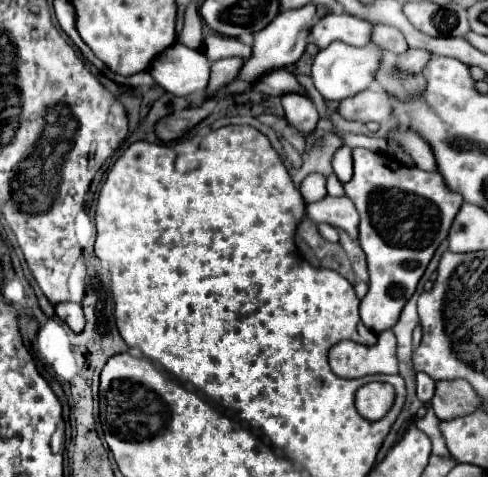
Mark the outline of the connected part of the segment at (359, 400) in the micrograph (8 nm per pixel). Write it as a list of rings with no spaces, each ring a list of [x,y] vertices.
[[[365,384],[361,390],[357,390],[355,406],[361,416],[367,416],[369,420],[383,418],[391,404],[381,404],[381,384]]]

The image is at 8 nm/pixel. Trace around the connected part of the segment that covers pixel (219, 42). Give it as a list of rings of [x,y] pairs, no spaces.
[[[207,32],[203,36],[203,54],[215,62],[219,58],[227,58],[227,56],[233,56],[233,54],[241,54],[241,58],[249,58],[251,54],[251,48],[241,44],[239,40],[233,40],[233,38],[225,38],[221,34],[213,34],[213,32]]]

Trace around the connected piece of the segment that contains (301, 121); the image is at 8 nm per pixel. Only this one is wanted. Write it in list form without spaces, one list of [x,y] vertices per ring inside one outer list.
[[[285,94],[285,98],[281,98],[281,100],[283,100],[287,122],[293,128],[297,128],[299,132],[305,132],[305,134],[315,132],[319,114],[309,98],[299,96],[299,94]]]

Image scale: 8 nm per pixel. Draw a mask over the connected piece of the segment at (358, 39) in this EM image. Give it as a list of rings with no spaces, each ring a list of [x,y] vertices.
[[[327,14],[309,32],[309,42],[317,44],[319,50],[331,42],[341,40],[351,46],[365,46],[371,40],[371,24],[351,14]]]

